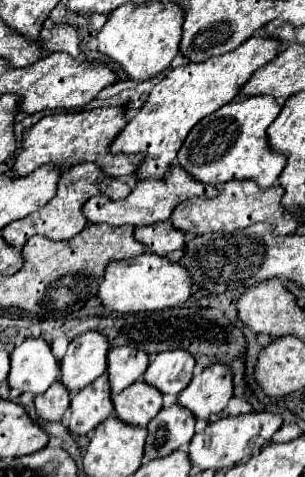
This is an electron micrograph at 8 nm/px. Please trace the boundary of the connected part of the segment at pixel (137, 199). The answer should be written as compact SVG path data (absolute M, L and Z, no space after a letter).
M172 164L166 172L164 180L142 180L138 186L124 198L124 200L110 200L106 196L94 196L90 198L82 212L86 214L86 220L90 224L108 224L108 226L150 226L154 222L166 222L172 214L172 210L190 198L214 198L218 194L216 186L202 186L200 182L194 182L190 174L184 174L184 170L178 164Z

